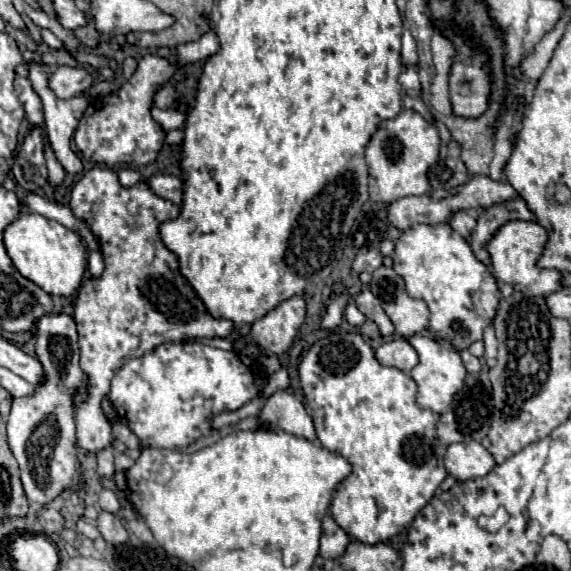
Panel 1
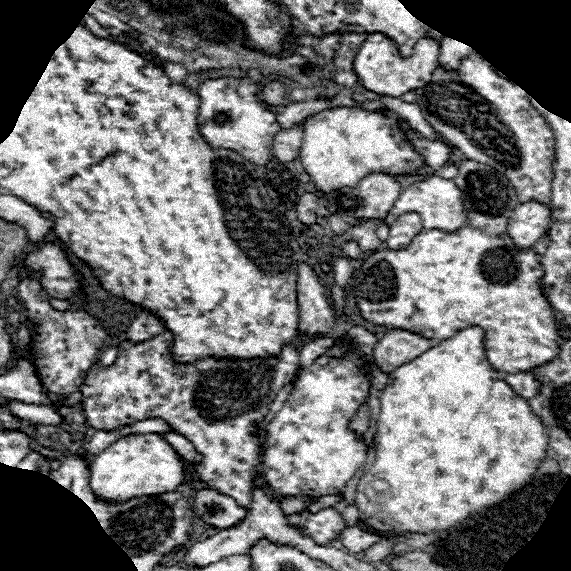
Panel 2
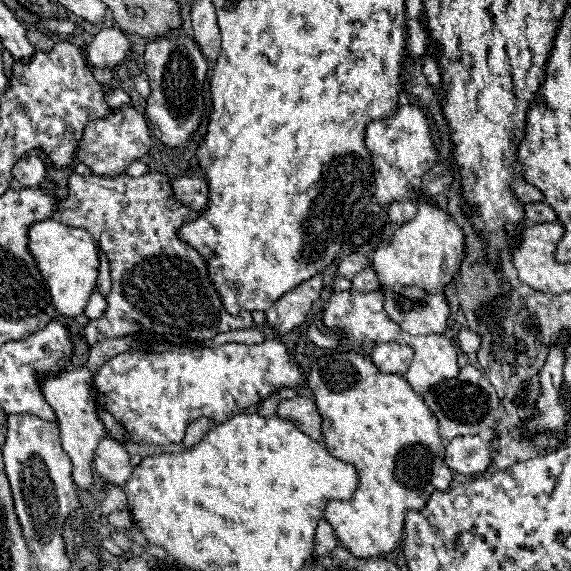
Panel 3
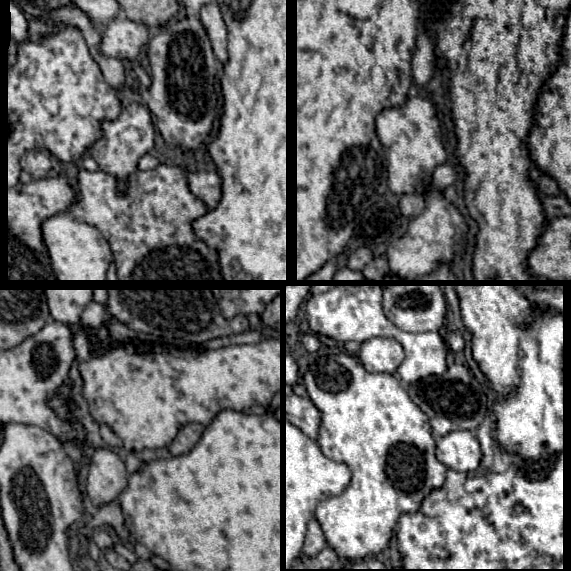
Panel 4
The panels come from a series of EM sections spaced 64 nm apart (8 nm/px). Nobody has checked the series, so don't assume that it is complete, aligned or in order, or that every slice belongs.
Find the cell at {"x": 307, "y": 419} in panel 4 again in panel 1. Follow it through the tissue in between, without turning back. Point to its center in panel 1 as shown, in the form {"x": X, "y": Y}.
{"x": 283, "y": 411}

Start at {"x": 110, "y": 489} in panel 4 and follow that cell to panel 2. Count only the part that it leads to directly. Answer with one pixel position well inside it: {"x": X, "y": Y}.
{"x": 327, "y": 525}

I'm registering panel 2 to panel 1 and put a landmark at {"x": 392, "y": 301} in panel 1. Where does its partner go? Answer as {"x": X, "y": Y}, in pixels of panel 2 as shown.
{"x": 355, "y": 204}

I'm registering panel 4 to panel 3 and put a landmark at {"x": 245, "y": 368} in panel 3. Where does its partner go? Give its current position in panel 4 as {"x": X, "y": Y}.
{"x": 239, "y": 372}

